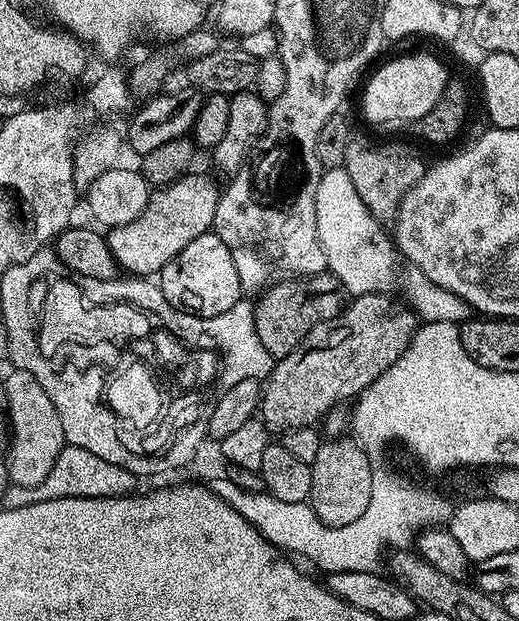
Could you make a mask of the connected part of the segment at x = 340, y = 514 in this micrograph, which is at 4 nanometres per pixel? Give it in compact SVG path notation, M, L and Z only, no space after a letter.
M351 437L328 438L321 449L317 449L317 457L310 463L313 489L309 502L317 517L321 517L321 521L330 527L350 525L361 517L361 513L365 513L365 509L369 509L375 471L371 467L370 457L354 441Z

